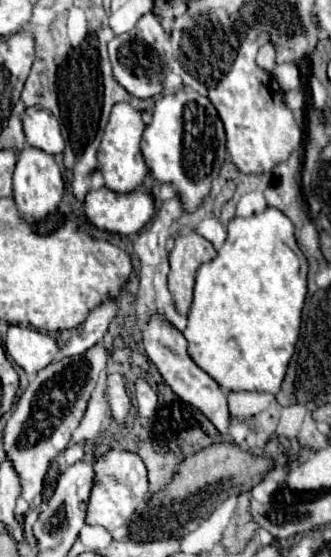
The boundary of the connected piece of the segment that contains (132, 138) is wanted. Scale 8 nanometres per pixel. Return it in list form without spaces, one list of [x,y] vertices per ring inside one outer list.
[[[115,103],[109,123],[105,127],[105,135],[97,153],[99,159],[99,167],[101,173],[105,177],[105,185],[111,191],[119,191],[119,193],[127,193],[127,191],[135,191],[143,185],[143,179],[147,175],[147,165],[143,161],[141,155],[141,135],[143,135],[145,123],[141,119],[141,113],[137,109],[133,109],[129,103]]]

